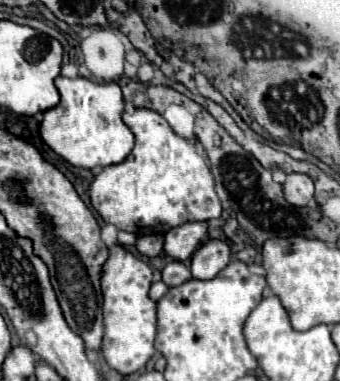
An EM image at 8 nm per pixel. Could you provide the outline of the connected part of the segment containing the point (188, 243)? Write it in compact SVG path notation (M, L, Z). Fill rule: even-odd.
M187 222L183 226L171 228L163 234L163 252L175 260L187 260L207 240L207 224L205 222Z

